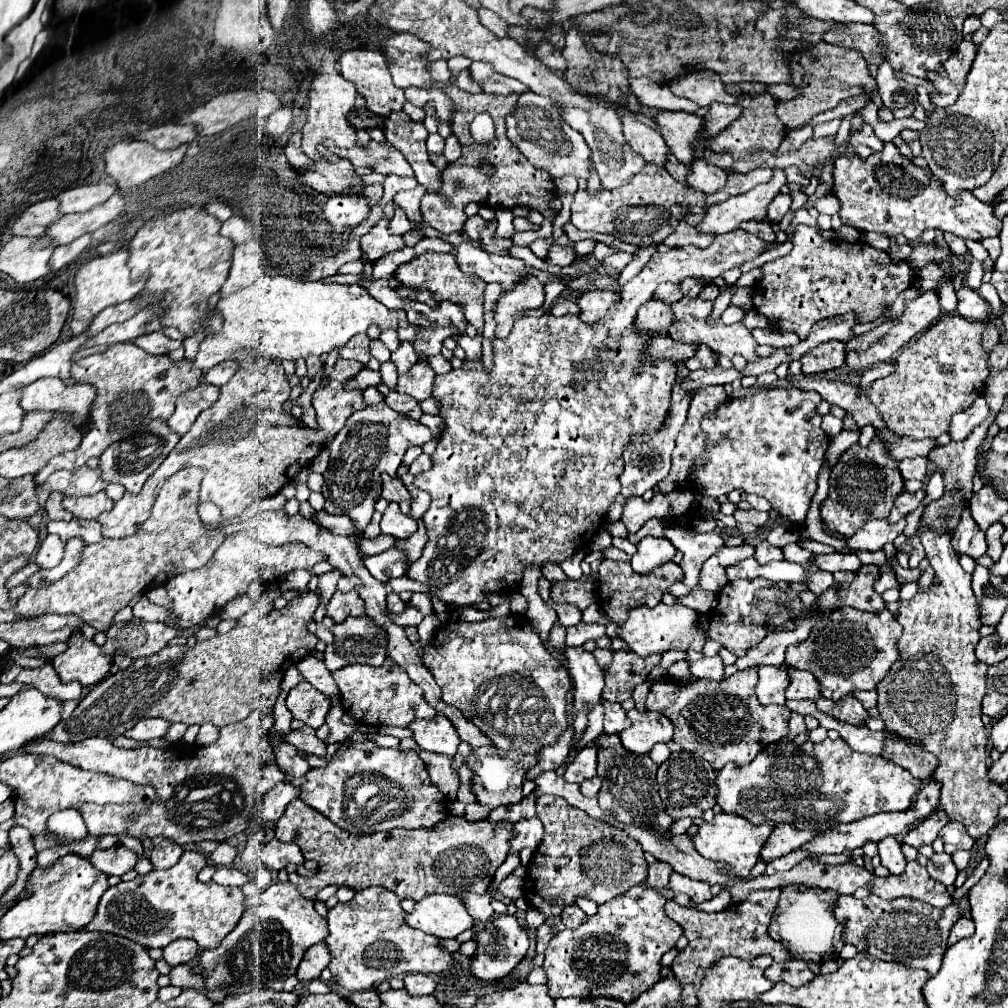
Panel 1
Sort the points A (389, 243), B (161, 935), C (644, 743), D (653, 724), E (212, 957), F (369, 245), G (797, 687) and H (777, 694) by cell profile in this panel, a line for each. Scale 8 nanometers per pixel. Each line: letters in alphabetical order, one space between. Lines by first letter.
A F
B
C D
E
G
H

